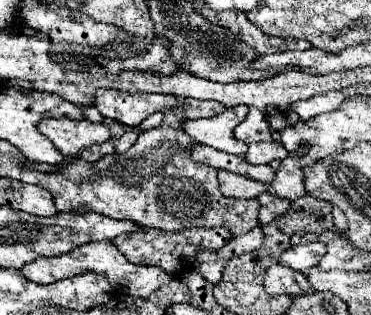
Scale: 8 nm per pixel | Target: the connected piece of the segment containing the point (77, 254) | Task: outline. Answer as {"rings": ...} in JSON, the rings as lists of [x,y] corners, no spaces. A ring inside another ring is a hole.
{"rings":[[[98,241],[98,243],[88,243],[88,245],[80,245],[74,251],[68,251],[64,255],[54,255],[54,257],[38,257],[36,261],[30,261],[28,265],[20,267],[20,273],[34,283],[52,283],[52,281],[60,281],[64,277],[72,277],[78,273],[86,273],[86,271],[96,271],[102,273],[110,285],[124,295],[136,295],[136,297],[144,297],[148,299],[152,293],[156,293],[162,285],[178,279],[178,275],[168,273],[160,267],[150,267],[150,265],[134,265],[130,263],[112,241]]]}

